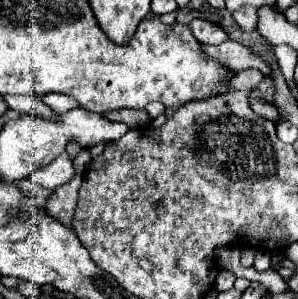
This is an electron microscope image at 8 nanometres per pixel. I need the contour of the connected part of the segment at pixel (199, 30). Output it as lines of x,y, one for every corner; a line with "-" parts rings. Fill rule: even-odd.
193,20
189,26
201,44
221,44
229,38
221,26
207,20

